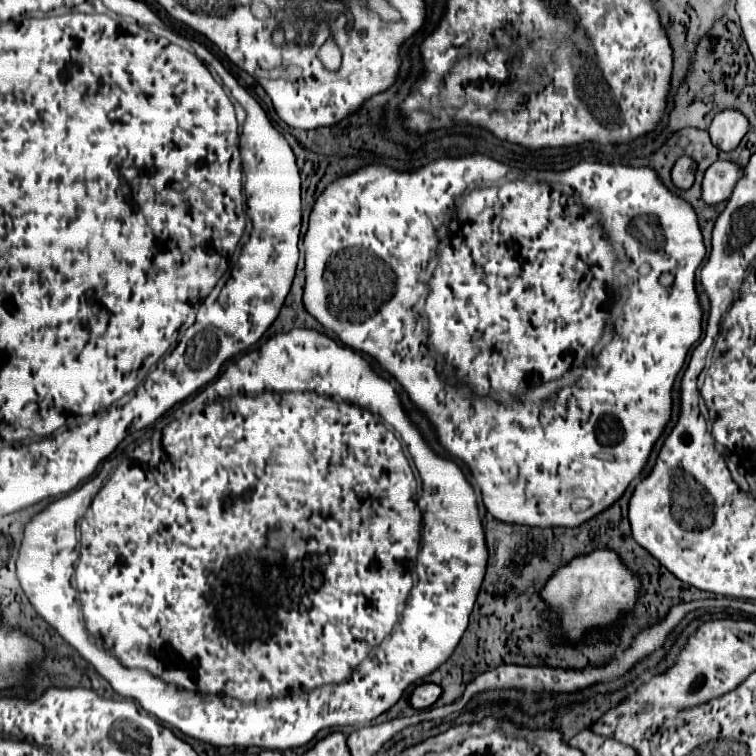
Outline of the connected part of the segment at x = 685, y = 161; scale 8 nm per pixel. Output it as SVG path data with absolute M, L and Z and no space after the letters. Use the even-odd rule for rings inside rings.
M683 155L681 159L677 159L673 171L671 171L671 177L673 177L673 183L681 189L689 189L695 181L695 169L697 169L697 163L693 157L689 155Z

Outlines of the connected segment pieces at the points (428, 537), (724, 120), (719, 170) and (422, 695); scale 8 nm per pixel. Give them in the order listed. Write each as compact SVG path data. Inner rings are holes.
M293 329L293 331L289 331L289 333L281 333L281 335L275 335L275 337L271 337L271 339L269 339L269 341L267 341L267 343L263 343L263 345L261 345L261 347L259 347L259 349L255 349L255 351L249 351L249 353L247 353L247 355L243 355L243 357L241 357L241 359L237 359L237 361L233 361L233 363L231 363L231 365L229 365L229 367L227 367L227 371L225 371L225 373L223 373L223 375L221 375L221 377L219 377L219 379L217 379L217 381L215 381L215 383L211 383L211 385L207 385L207 387L205 387L205 389L203 389L203 391L201 391L201 393L197 393L197 395L195 395L195 397L193 397L193 399L189 399L189 401L185 401L185 403L181 403L181 405L179 405L179 407L177 407L177 409L175 409L175 411L173 411L173 413L171 413L171 415L165 415L165 417L163 417L163 419L161 419L161 421L159 421L159 429L157 429L157 425L155 425L155 427L151 427L151 429L149 429L149 435L147 435L147 437L143 437L143 439L141 439L141 443L139 443L139 445L137 445L137 447L135 447L135 449L133 449L133 451L131 451L131 453L123 453L123 455L121 455L121 457L119 457L119 459L117 459L117 465L115 465L115 463L113 463L113 467L111 467L111 471L107 471L107 469L105 469L105 471L101 471L101 473L103 473L103 475L105 475L105 479L103 479L103 480L102 480L102 482L97 482L97 477L95 477L95 479L94 479L94 478L91 478L91 479L90 479L90 480L88 480L88 481L87 481L87 483L84 483L84 484L83 484L83 487L79 487L79 489L75 489L75 491L73 491L73 493L69 493L69 495L65 495L65 497L61 497L61 499L57 499L57 501L53 501L53 503L51 503L51 505L49 505L49 507L45 507L45 509L43 509L43 511L41 511L41 513L37 513L37 515L35 515L35 517L33 517L33 519L31 519L31 523L29 523L29 525L27 525L27 527L25 527L25 539L23 539L23 545L21 545L21 551L19 551L19 559L17 559L17 577L19 577L19 581L21 581L21 587L23 587L23 591L25 591L25 595L27 595L27 599L29 599L29 601L31 601L31 605L33 605L33 607L35 607L35 611L37 611L37 613L39 613L39 615L41 615L41 617L43 617L43 619L45 619L45 621L47 621L47 623L49 623L49 625L51 625L51 627L53 627L53 629L55 629L55 631L57 631L57 633L59 633L59 635L61 635L61 637L63 637L63 639L65 639L65 641L67 641L67 643L69 643L69 645L73 645L73 647L75 647L75 649L77 649L77 651L79 651L79 653L81 653L81 655L83 655L83 657L85 657L85 659L87 659L87 661L89 661L89 663L91 663L91 665L93 665L93 667L95 667L95 669L97 669L97 671L99 671L99 675L101 675L101 677L105 677L105 679L107 679L107 681L109 681L109 683L111 683L111 687L113 687L113 689L115 689L115 691L117 691L117 693L119 693L119 695L121 695L121 697L127 697L127 699L135 699L135 701L137 701L137 703L139 703L139 705L141 705L141 707L143 707L143 711L147 711L147 713L151 713L151 715L153 715L153 717L157 717L157 719L159 719L159 721L161 721L161 723L165 723L165 725L171 725L171 727L175 727L175 729L179 729L179 731L183 731L183 733L185 733L185 735L189 735L189 737L193 737L193 739L199 739L199 741L205 741L205 743L211 743L211 745L215 745L215 747L221 747L221 745L225 745L225 747L231 747L231 745L239 745L239 747L259 747L259 749L277 749L277 751L285 751L285 749L291 749L291 747L301 747L301 745L305 745L305 743L309 743L309 741L311 741L311 739L313 739L313 737L315 737L315 733L317 733L317 731L321 731L321 729L333 729L333 727L345 727L345 725L365 725L365 723L369 723L369 721L371 721L371 719L375 719L375 717L377 717L377 715L381 715L381 713L383 713L383 711L387 711L387 709L389 709L389 707L391 707L391 705L393 705L393 703L395 703L395 701L397 701L397 699L399 699L399 697L401 697L401 693L403 693L403 691L405 691L405 689L407 689L407 687L409 687L409 685L411 685L411 683L415 683L415 681L419 681L419 679L423 679L423 677L427 677L427 675L429 675L429 673L433 673L433 671L435 671L435 669L437 669L437 667L439 667L439 665L441 665L441 663L443 663L443 661L447 661L447 659L449 659L449 655L451 655L451 653L453 653L453 649L455 649L455 647L457 647L457 643L459 643L459 639L461 639L461 635L463 635L463 633L465 633L465 629L467 629L467 623L469 623L469 615L471 615L471 609L473 609L473 603L475 603L475 597L477 597L477 593L479 593L479 587L481 587L481 581L483 581L483 575L485 575L485 565L487 565L487 547L485 547L485 535L483 535L483 527L481 527L481 519L479 519L479 513L477 513L477 499L475 499L475 491L473 491L473 487L471 487L471 485L469 485L469 481L467 481L467 479L465 479L465 475L463 475L463 471L461 471L461 467L459 467L459 465L457 465L457 463L455 463L455 461L453 461L453 459L447 459L447 457L439 457L439 455L435 455L435 453L433 453L433 451L431 451L431 447L429 447L429 445L427 445L427 443L425 443L425 441L423 441L423 437L421 437L421 433L419 433L419 431L417 431L417 429L415 429L415 427L413 427L413 425L411 425L411 421L409 421L409 417L407 417L407 415L405 415L405 411L403 411L403 407L401 407L401 403L399 403L399 397L397 397L397 393L395 393L395 389L393 389L393 385L391 385L391 383L389 383L389 381L385 381L385 379L381 379L381 377L379 377L379 375L377 375L377 373L375 373L375 371L373 371L373 369L371 369L371 365L369 365L369 363L367 363L367 361L365 361L365 359L363 359L363 357L361 357L361 355L359 355L359 353L355 353L355 351L353 351L353 349L349 349L349 347L345 347L345 345L343 345L343 343L339 343L339 341L335 341L335 339L329 339L329 337L327 337L327 335L321 335L321 333L317 333L317 331L311 331L311 329ZM295 391L297 391L297 393L303 393L303 391L319 391L319 393L323 393L323 395L329 395L329 397L337 397L337 399L325 399L325 397L323 397L323 395L297 395L297 393L295 393ZM373 413L379 413L379 415L381 415L381 417L383 417L383 419L385 419L385 421L387 421L387 423L389 423L389 425L393 425L393 427L395 427L395 431L399 431L399 433L401 433L401 438L402 438L402 439L403 439L403 443L405 443L405 447L407 447L407 451L409 451L409 457L411 457L411 459L413 459L413 463L415 463L415 467L417 467L417 471L419 471L419 477L421 477L421 485L422 485L422 490L421 490L421 492L420 492L420 493L419 493L419 495L418 495L418 499L417 499L417 493L415 493L415 489L417 489L417 481L415 481L415 475L413 475L413 471L411 471L411 467L409 467L409 461L407 461L407 457L405 457L405 455L403 455L403 451L401 451L401 445L399 445L399 441L397 441L397 439L395 439L395 435L393 435L393 433L391 433L391 431L389 431L389 429L385 429L385 425L383 425L383 423L381 423L381 421L379 421L379 417L377 417L377 415L373 415ZM79 519L81 519L81 525L79 525L79 527L81 527L81 551L79 551L79 557L77 557L77 537L75 537L75 527L77 527L77 521L79 521ZM413 559L415 559L415 571L417 571L417 583L415 583L415 585L413 585Z
M725 109L717 113L709 127L713 145L723 151L735 149L747 131L749 131L749 119L737 109Z
M715 161L703 179L703 199L707 205L723 203L731 197L737 181L743 177L745 167L735 161Z
M421 683L413 689L413 693L409 695L409 705L415 709L425 709L431 707L441 695L441 687L435 683Z

